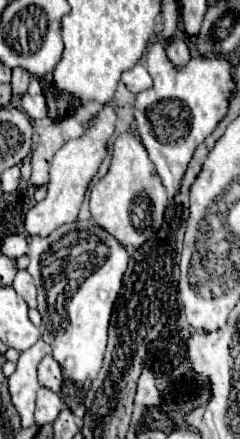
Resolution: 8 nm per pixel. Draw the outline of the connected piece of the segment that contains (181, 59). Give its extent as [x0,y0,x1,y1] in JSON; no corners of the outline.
[167,37,191,69]

